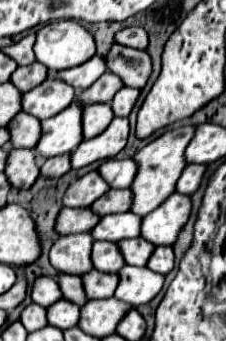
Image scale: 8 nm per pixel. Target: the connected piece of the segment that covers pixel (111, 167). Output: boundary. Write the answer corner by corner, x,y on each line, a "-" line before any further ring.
107,160
99,168
101,176
111,184
111,188
129,188
133,182
133,176
137,174
137,162
127,160

